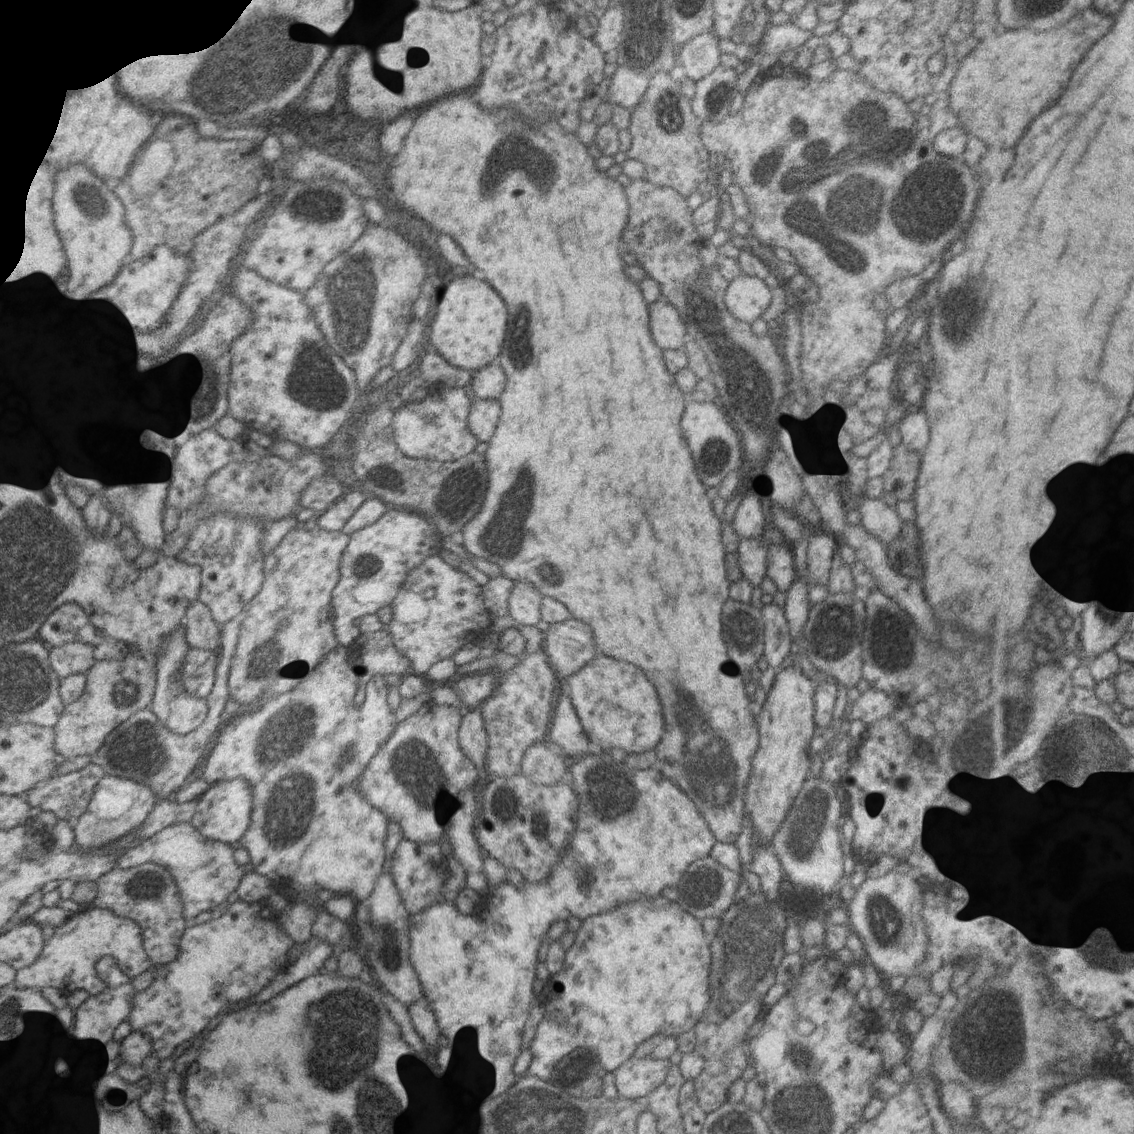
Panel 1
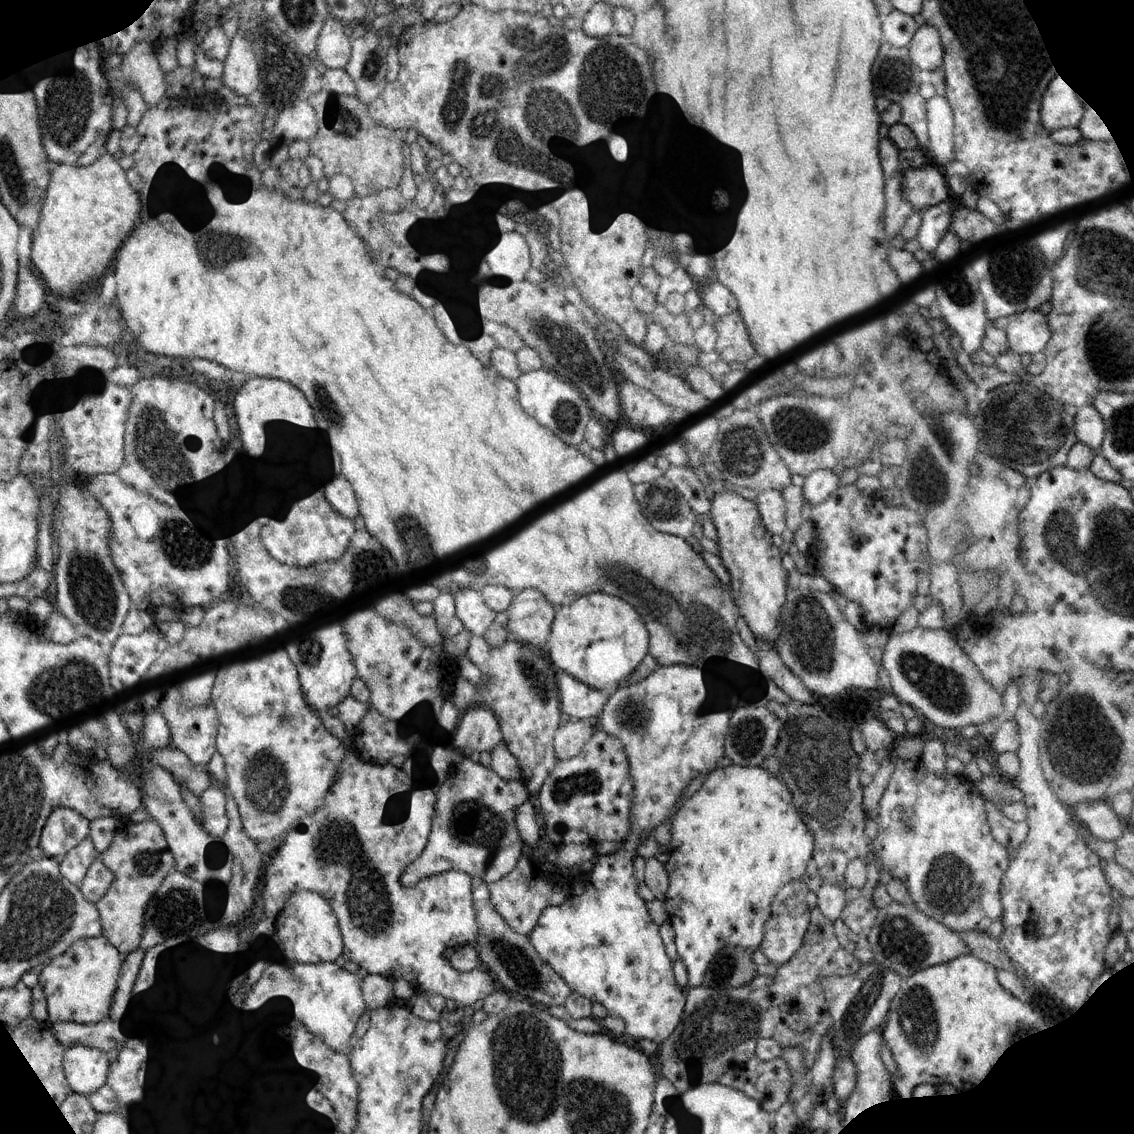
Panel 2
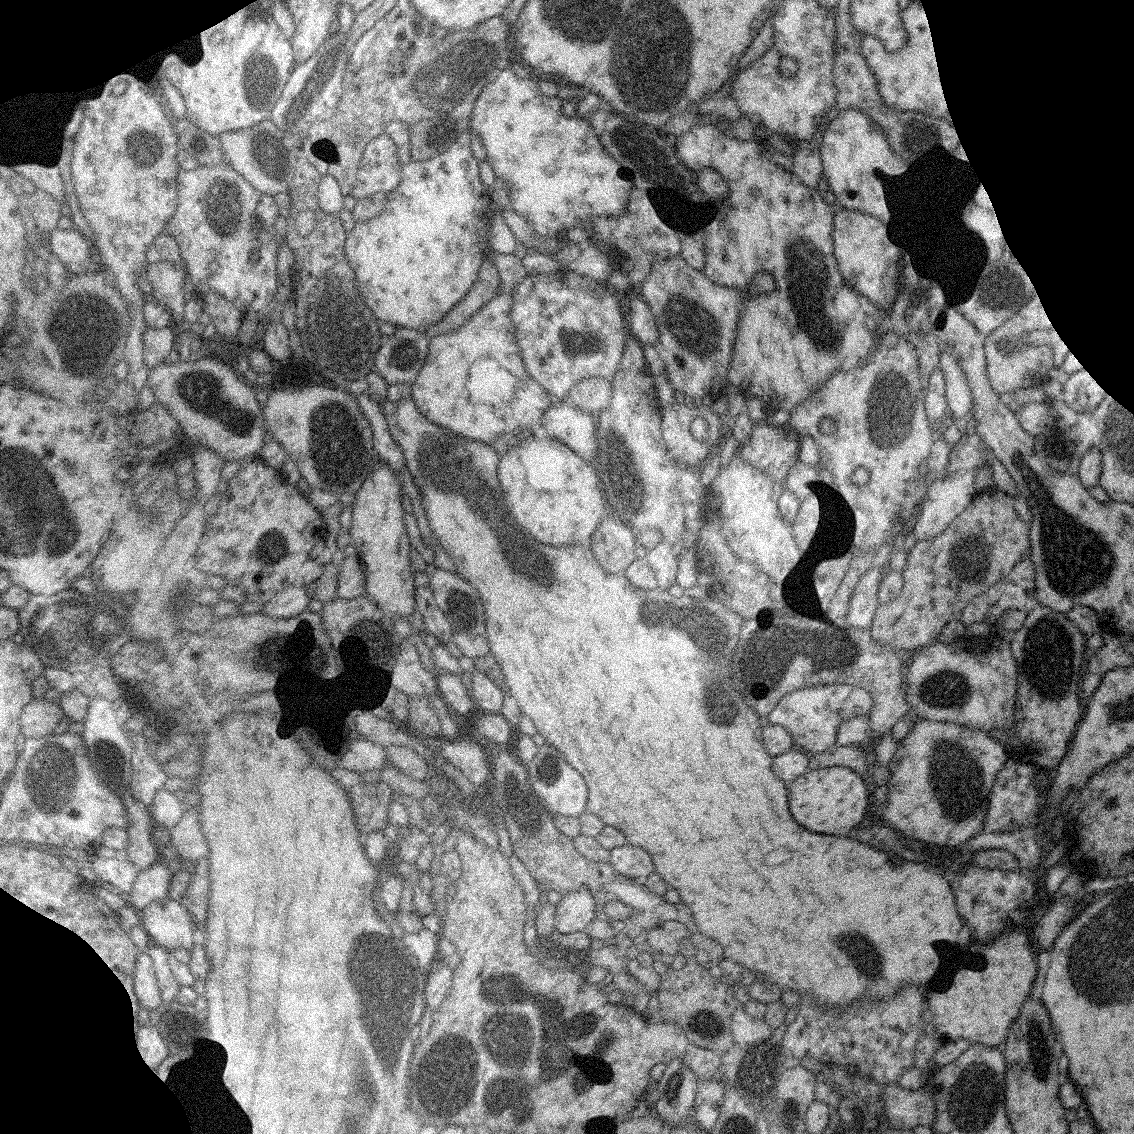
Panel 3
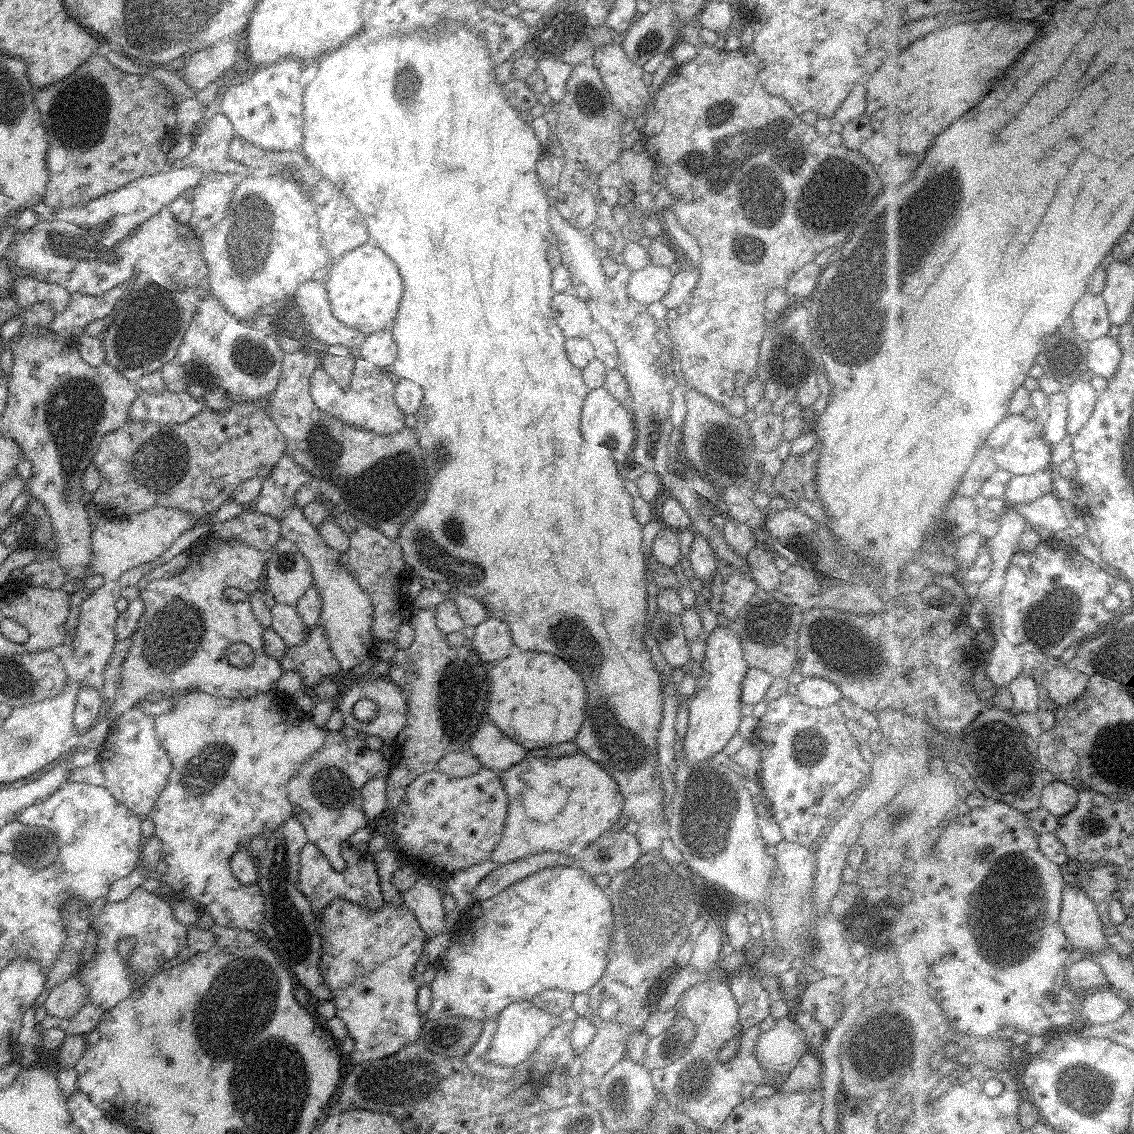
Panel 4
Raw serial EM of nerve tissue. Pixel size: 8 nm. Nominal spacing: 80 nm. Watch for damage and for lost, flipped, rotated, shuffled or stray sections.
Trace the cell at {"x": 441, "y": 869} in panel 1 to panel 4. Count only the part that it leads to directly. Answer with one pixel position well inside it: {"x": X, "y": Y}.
{"x": 359, "y": 883}

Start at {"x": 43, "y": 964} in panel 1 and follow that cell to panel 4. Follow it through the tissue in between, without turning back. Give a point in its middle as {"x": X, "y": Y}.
{"x": 98, "y": 840}

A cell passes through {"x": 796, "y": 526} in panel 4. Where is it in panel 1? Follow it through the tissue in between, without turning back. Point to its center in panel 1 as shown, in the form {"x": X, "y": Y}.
{"x": 884, "y": 522}

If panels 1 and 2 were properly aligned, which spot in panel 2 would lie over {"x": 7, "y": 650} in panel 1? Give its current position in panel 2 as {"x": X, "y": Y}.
{"x": 22, "y": 884}

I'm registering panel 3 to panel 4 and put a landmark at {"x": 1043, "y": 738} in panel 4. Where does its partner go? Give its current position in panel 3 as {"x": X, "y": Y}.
{"x": 38, "y": 666}

